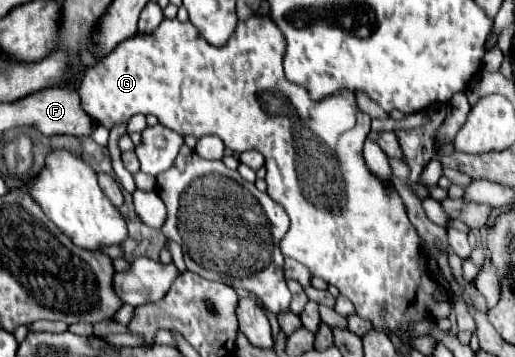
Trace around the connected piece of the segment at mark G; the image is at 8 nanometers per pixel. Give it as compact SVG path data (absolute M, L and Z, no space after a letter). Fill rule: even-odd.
M251 16L247 18L245 22L239 22L231 40L225 44L225 46L213 46L209 44L199 32L197 28L191 24L191 22L179 22L177 18L175 20L163 20L159 24L159 28L153 32L153 34L137 34L133 38L127 38L123 42L119 42L97 66L93 66L91 70L85 72L83 76L83 82L77 90L79 98L81 98L81 108L101 126L105 126L107 130L111 130L113 126L117 124L127 124L131 116L135 114L153 114L157 116L159 124L175 130L177 134L181 136L195 136L195 138L203 138L205 134L215 134L219 136L223 142L225 142L225 148L241 154L241 152L247 152L247 150L257 150L265 156L265 168L267 168L267 194L271 200L275 200L277 204L281 204L291 220L291 226L287 230L287 234L283 236L281 240L281 252L283 256L289 256L301 264L305 264L313 276L317 278L323 278L325 282L333 284L343 296L347 296L353 304L355 304L355 310L357 310L357 316L365 318L365 320L371 320L373 322L373 328L375 330L385 330L389 328L391 332L395 332L397 336L405 338L411 336L409 332L409 322L417 322L417 320L437 320L437 318L443 318L443 316L449 316L449 308L453 306L449 298L445 300L437 300L437 286L435 286L435 280L431 276L431 272L427 272L427 260L423 256L423 244L419 240L419 234L415 232L413 224L407 220L407 212L405 212L405 204L401 202L399 194L395 192L387 192L387 188L383 188L383 184L379 184L379 180L375 180L367 168L365 168L365 162L363 162L363 156L361 156L361 150L363 150L363 142L367 138L367 132L369 132L369 124L371 124L371 118L363 112L359 112L357 104L355 104L355 96L351 92L337 92L335 96L331 98L325 98L323 102L315 102L307 96L307 90L305 88L299 88L295 84L291 84L289 80L285 80L285 74L283 74L283 36L279 32L279 28L273 24L273 20L269 16ZM245 116L253 116L257 120L269 120L271 124L283 124L283 126L245 126Z

